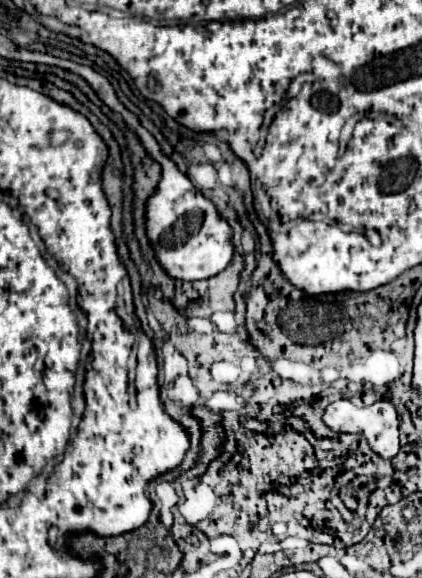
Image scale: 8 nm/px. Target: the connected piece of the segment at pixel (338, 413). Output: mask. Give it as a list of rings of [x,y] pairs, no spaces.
[[[390,398],[378,400],[372,406],[358,408],[350,400],[338,400],[326,406],[324,410],[324,424],[332,428],[334,432],[352,432],[352,434],[362,434],[372,450],[382,456],[382,458],[394,458],[400,450],[398,412],[396,406]]]

